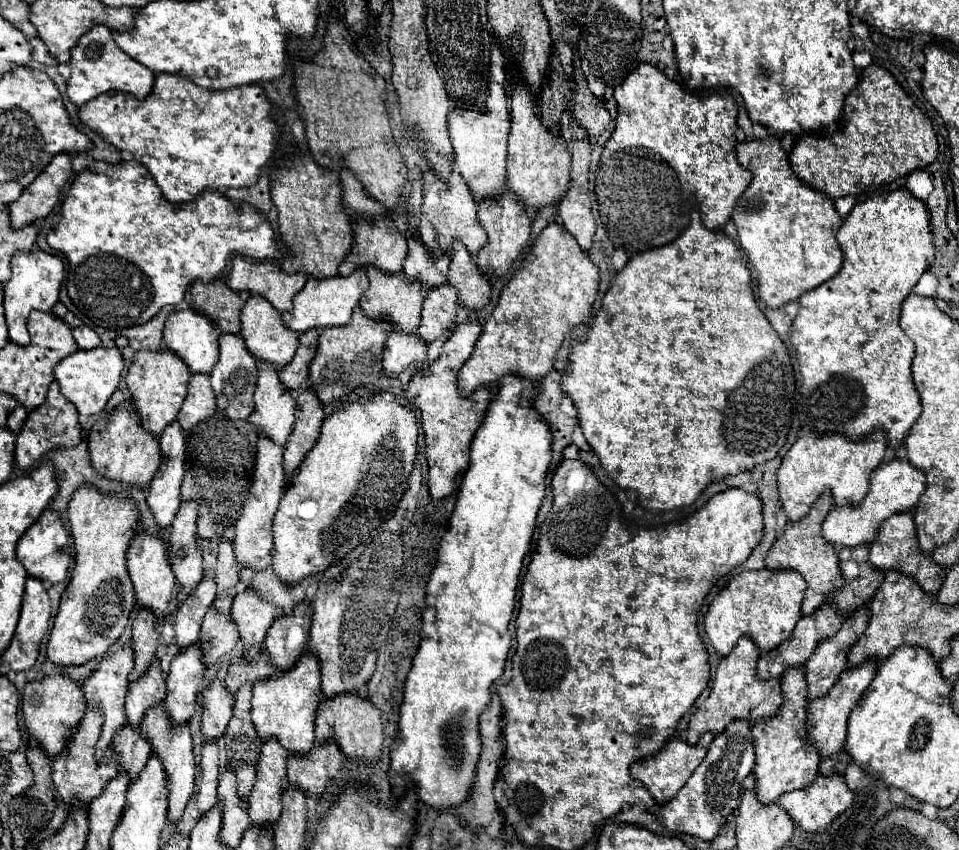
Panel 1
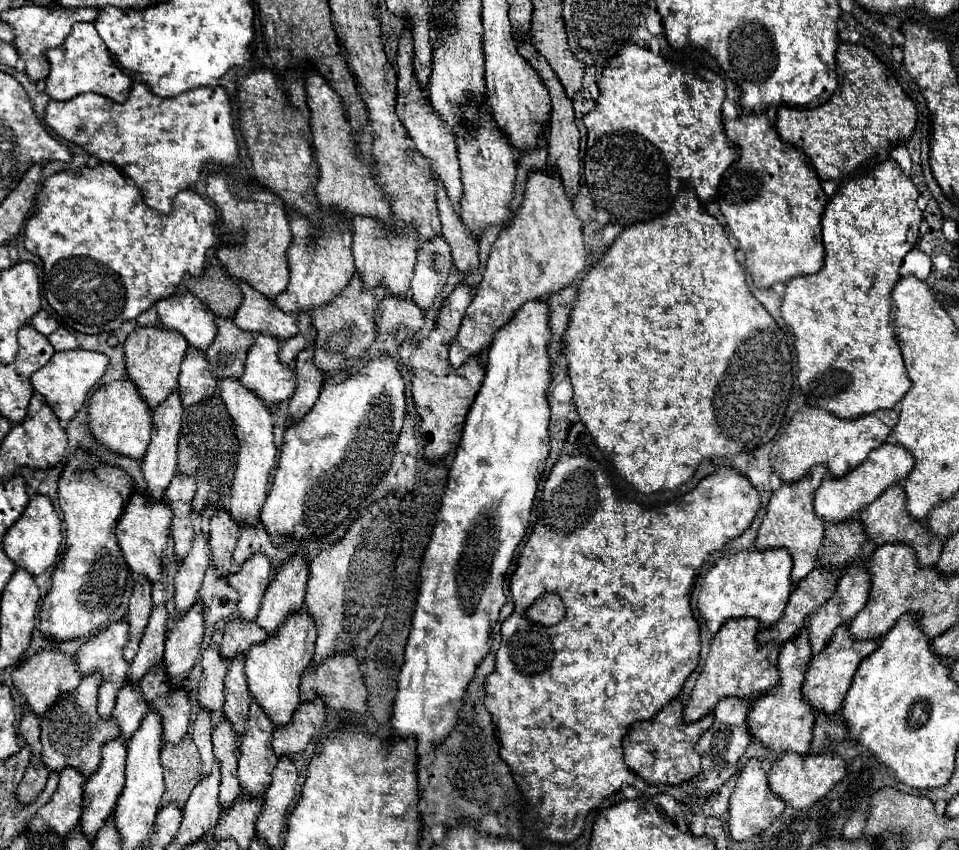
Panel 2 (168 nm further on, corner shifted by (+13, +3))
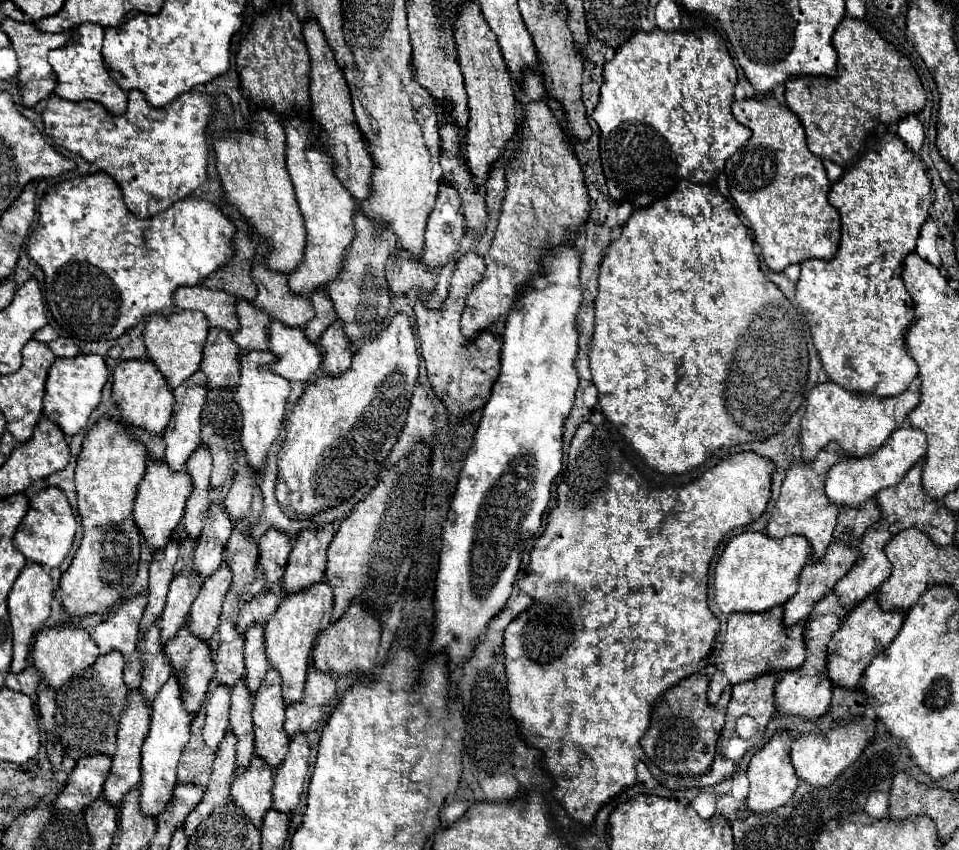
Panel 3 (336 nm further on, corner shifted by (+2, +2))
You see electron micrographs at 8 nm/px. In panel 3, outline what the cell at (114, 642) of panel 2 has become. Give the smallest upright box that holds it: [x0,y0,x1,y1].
[92,593,146,691]

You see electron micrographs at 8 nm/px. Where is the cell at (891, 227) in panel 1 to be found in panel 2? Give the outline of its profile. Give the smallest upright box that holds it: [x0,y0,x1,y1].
[781,160,923,418]

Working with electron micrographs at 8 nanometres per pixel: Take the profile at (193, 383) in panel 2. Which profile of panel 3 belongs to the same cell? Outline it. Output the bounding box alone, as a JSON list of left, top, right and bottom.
[200,329,240,389]

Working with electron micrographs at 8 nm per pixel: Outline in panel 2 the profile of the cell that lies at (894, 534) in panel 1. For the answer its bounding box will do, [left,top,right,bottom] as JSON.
[859,484,943,566]

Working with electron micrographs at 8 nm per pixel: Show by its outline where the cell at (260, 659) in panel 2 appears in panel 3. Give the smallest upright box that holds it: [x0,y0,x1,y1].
[264,583,332,705]

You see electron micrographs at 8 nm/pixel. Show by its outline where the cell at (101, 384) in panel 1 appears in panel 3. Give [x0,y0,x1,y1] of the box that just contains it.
[44,355,108,435]

